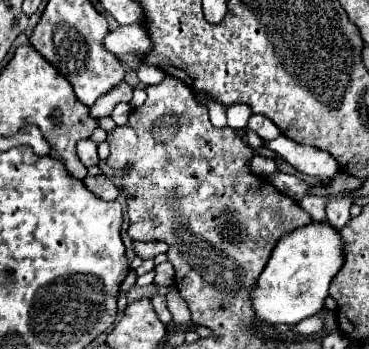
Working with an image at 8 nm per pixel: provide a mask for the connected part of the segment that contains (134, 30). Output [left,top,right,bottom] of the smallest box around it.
[103,23,151,57]

